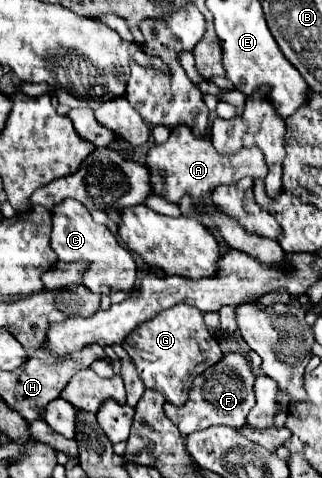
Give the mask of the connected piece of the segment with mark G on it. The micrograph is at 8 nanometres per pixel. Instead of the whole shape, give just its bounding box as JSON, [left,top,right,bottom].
[121,303,223,405]

